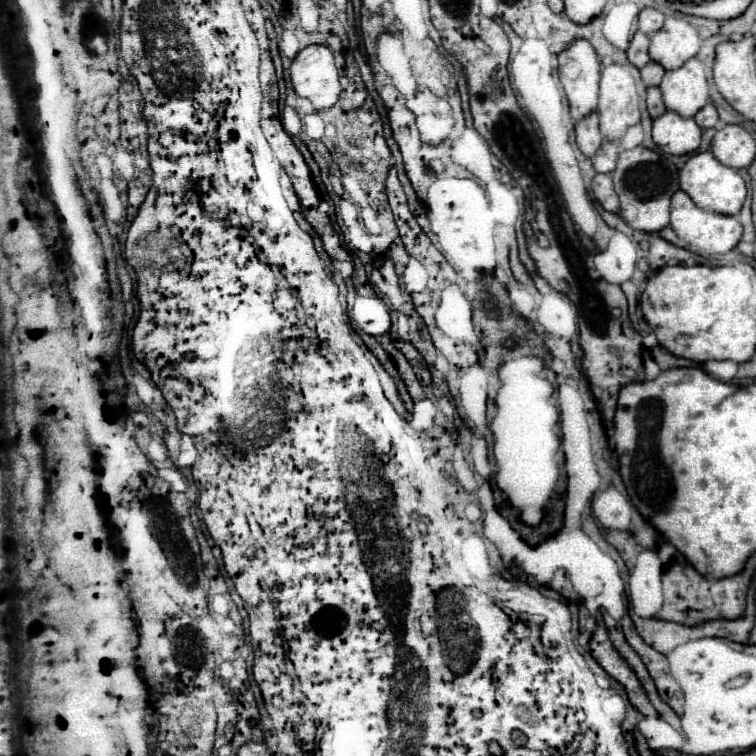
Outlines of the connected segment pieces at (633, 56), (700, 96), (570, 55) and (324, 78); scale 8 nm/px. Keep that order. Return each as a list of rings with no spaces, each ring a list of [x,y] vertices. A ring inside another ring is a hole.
[[[636,32],[626,54],[628,54],[628,60],[636,66],[636,68],[642,68],[646,66],[646,62],[650,62],[650,56],[648,56],[648,44],[650,44],[650,38],[642,32]]]
[[[690,58],[684,66],[668,70],[660,82],[662,100],[668,110],[680,116],[694,116],[710,102],[708,78],[698,58]]]
[[[574,40],[558,56],[558,76],[566,90],[572,120],[582,120],[596,110],[600,62],[588,40]]]
[[[308,46],[290,66],[294,92],[308,98],[316,110],[326,110],[338,102],[340,82],[334,66],[334,54],[326,46]]]

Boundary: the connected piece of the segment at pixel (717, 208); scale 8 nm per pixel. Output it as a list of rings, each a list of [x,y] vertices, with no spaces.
[[[700,152],[690,156],[686,166],[680,170],[680,188],[692,198],[692,202],[698,208],[716,214],[734,216],[742,210],[742,204],[746,200],[746,184],[742,176],[736,170],[722,166],[710,152]]]

